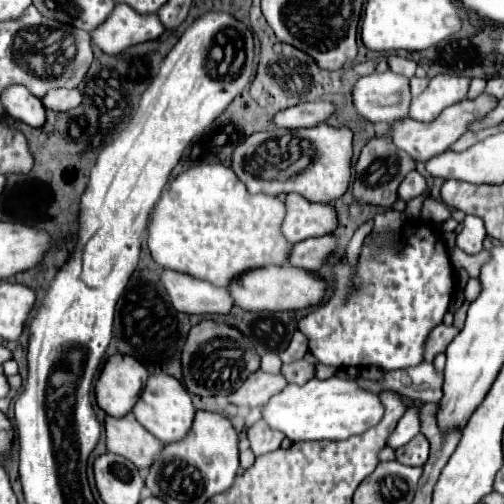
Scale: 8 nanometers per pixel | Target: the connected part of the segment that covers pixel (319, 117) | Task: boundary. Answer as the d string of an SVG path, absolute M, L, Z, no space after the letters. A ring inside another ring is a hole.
M312 101L312 103L298 103L294 107L282 109L274 113L272 123L276 127L286 127L286 129L298 129L298 127L312 127L322 121L326 121L332 115L334 107L332 103L326 101Z

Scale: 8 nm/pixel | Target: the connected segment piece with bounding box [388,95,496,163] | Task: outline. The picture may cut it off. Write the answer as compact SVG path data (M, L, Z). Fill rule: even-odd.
M476 97L476 99L464 99L452 107L446 107L440 117L436 117L434 121L430 123L420 123L420 121L414 121L414 119L398 119L390 125L388 129L388 135L392 137L392 143L406 151L416 163L424 163L428 161L428 157L434 157L436 153L444 153L448 149L448 145L452 145L452 141L456 141L460 135L464 135L468 131L468 123L472 123L474 119L480 119L484 117L490 109L494 109L496 103L492 101L492 97Z

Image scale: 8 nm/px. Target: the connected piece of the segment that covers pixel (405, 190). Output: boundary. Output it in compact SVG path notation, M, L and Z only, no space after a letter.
M410 171L404 181L400 183L398 187L398 195L404 199L404 201L410 201L412 197L418 197L426 191L426 179L418 173L418 171Z

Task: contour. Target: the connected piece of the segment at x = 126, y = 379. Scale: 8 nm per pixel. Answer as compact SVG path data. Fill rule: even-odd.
M112 355L96 383L96 403L110 417L126 417L132 413L146 385L148 369L134 357Z

